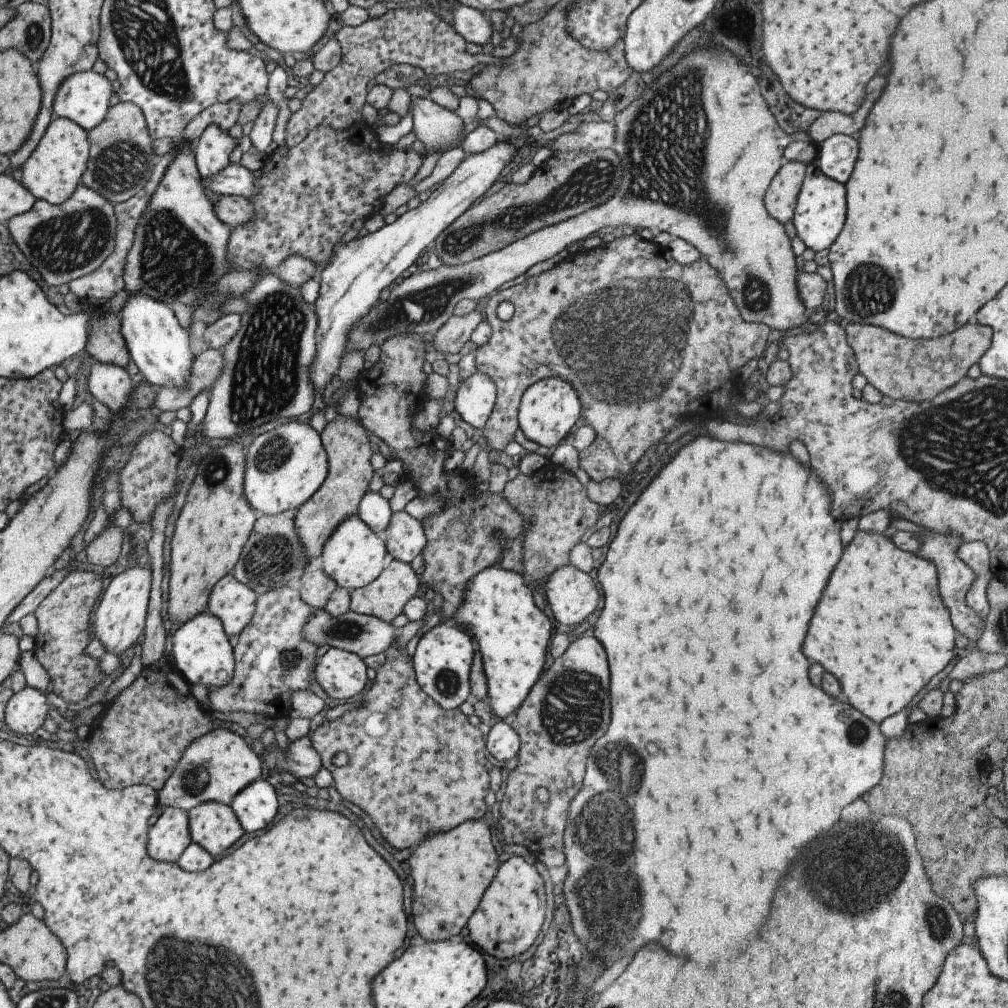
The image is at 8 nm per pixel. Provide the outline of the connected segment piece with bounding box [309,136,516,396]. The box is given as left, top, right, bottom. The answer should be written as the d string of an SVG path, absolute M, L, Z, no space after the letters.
M498 136L495 144L487 150L462 156L462 162L419 206L407 209L393 222L384 224L376 231L354 238L346 246L338 244L333 248L334 255L320 270L319 289L313 303L316 316L316 355L310 367L309 380L316 396L339 368L350 326L374 305L383 288L392 286L402 277L406 268L417 262L419 254L432 246L441 230L447 228L460 214L464 214L473 202L489 190L497 181L501 170L515 156L516 144L511 139Z

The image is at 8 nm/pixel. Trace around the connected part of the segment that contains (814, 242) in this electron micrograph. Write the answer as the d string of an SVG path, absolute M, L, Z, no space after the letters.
M808 164L805 168L805 175L796 197L795 209L792 215L797 238L807 249L814 252L829 249L842 230L845 214L844 184L838 184L826 178L815 164Z

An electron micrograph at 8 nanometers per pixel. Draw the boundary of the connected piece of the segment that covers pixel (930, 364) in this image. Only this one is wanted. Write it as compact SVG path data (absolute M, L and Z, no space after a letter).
M844 322L847 344L855 354L855 364L868 384L883 396L901 401L929 400L941 390L959 382L968 369L979 362L991 344L991 328L961 326L951 334L931 340L905 340L887 332L885 328L863 323Z

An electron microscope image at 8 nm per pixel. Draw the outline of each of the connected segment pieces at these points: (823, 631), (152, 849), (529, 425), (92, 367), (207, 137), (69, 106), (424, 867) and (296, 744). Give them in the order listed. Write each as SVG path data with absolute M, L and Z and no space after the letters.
M857 530L831 570L809 620L801 652L839 680L841 692L852 708L880 725L885 718L905 708L947 666L955 656L955 635L949 612L939 596L935 566L929 560L900 550L883 534Z
M166 807L147 832L145 852L155 862L175 864L190 843L186 812Z
M552 377L535 382L523 392L517 410L517 423L527 440L548 448L564 442L581 415L581 404L575 390L566 381Z
M93 360L89 365L87 390L89 396L99 400L111 412L122 413L123 404L128 401L128 394L134 387L134 379L122 366Z
M206 126L193 144L198 176L207 178L225 168L230 163L230 154L236 144L235 139L220 126Z
M92 69L77 71L70 74L59 86L54 96L52 114L53 117L63 117L78 123L84 131L97 126L110 105L114 101L114 83L111 83L104 75L93 72Z
M471 819L447 832L433 834L431 838L415 846L417 850L411 852L409 866L413 878L413 926L417 931L416 939L428 942L448 940L451 936L459 934L461 928L466 926L467 918L471 917L479 905L498 868L497 856L489 838L491 829L488 829L485 822L481 822L481 819Z
M309 735L293 740L287 748L263 748L261 762L273 774L287 772L295 779L314 777L322 768L319 754L312 748Z

